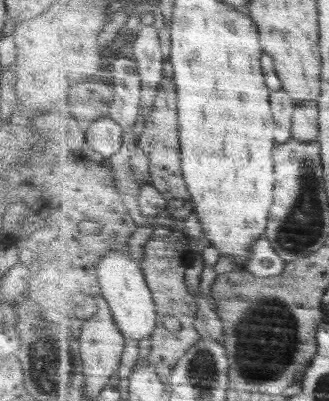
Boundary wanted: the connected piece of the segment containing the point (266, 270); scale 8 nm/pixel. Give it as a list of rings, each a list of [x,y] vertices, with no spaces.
[[[262,235],[254,245],[247,271],[260,277],[272,277],[284,273],[288,263],[276,253],[268,235]]]

